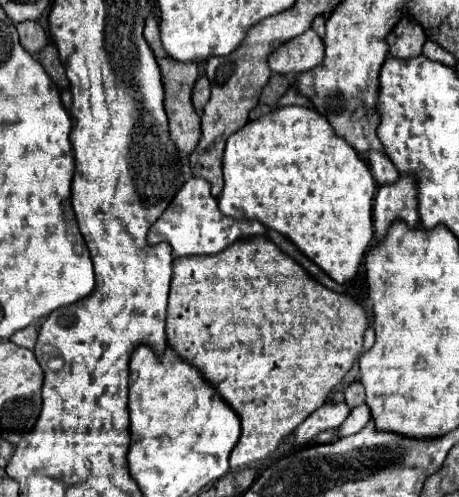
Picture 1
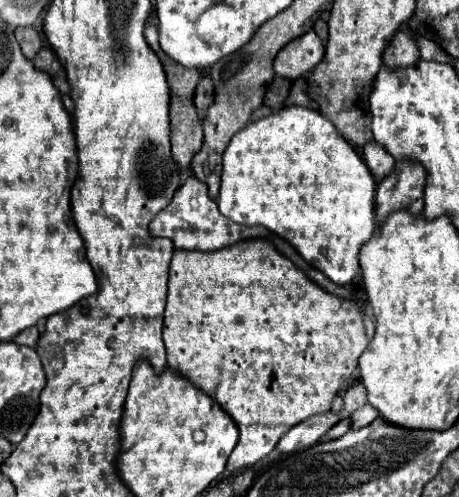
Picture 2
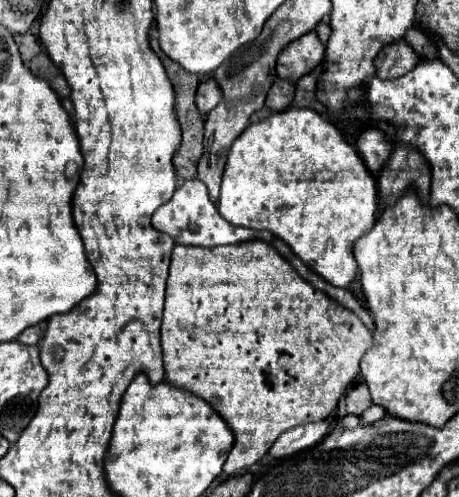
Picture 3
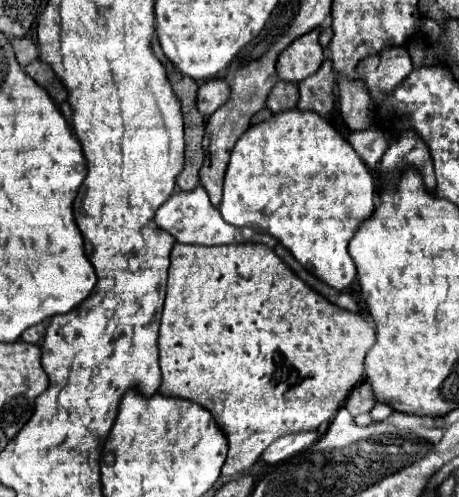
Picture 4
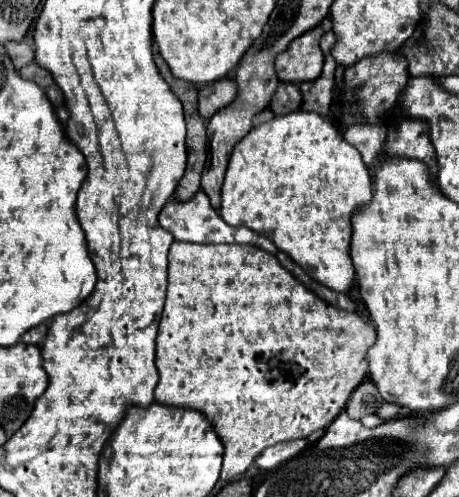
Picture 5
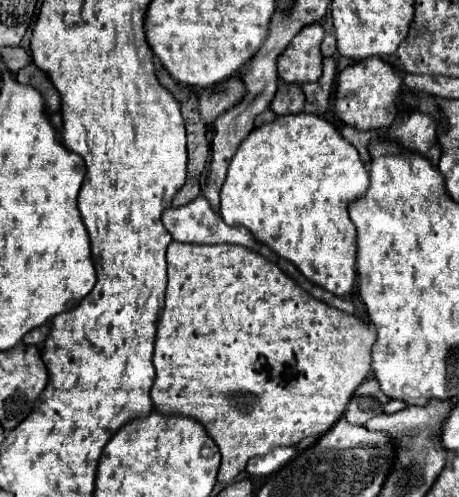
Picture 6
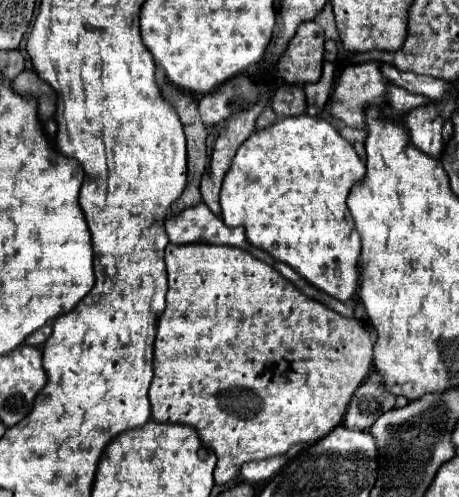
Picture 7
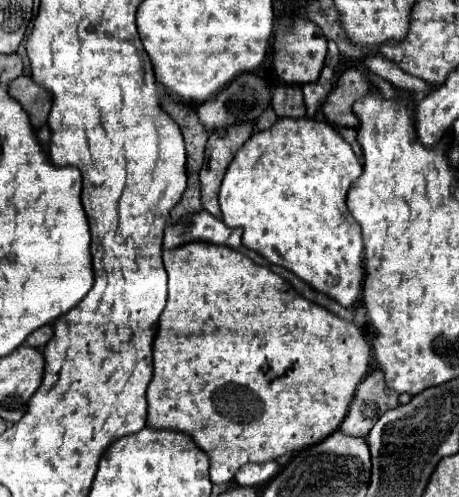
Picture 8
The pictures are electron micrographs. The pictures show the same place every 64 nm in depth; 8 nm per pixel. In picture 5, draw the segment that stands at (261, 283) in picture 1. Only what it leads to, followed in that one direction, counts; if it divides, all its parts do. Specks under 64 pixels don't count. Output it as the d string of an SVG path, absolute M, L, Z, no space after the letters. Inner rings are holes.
M174 242L168 254L168 294L164 312L160 318L158 340L156 340L156 366L160 372L160 382L154 390L154 400L166 406L188 406L198 412L204 412L206 418L212 422L216 434L224 444L224 464L220 478L234 480L236 474L244 474L254 458L268 446L274 446L284 440L298 440L308 438L316 430L328 428L328 424L342 412L346 406L348 396L356 390L356 386L368 374L368 360L366 352L376 342L376 328L362 320L356 312L346 312L342 308L330 306L314 292L304 288L286 268L280 266L276 256L250 246L250 244L220 244L220 246L204 246L204 244L188 244L188 242Z

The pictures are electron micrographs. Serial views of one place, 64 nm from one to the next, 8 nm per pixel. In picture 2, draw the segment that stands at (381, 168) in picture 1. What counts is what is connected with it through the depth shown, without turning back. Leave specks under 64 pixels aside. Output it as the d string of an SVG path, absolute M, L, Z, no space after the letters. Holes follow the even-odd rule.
M368 142L364 146L364 160L376 182L390 176L396 166L396 160L392 160L392 156L388 156L388 152L384 152L384 148L380 148L376 142Z

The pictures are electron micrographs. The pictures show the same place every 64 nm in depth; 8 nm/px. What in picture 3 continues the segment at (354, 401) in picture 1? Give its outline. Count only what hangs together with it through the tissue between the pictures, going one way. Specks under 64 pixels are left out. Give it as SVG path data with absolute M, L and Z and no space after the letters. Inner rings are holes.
M364 382L352 386L346 392L346 410L348 410L348 414L362 414L370 404L372 404L372 400L368 396L368 386Z

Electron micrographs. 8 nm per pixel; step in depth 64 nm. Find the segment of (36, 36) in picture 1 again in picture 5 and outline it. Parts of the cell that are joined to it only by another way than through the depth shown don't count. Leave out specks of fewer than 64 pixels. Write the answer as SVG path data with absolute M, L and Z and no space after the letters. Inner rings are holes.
M8 42L4 46L6 46L8 54L12 56L12 62L14 62L16 70L24 68L26 64L30 64L34 60L34 50L26 42Z

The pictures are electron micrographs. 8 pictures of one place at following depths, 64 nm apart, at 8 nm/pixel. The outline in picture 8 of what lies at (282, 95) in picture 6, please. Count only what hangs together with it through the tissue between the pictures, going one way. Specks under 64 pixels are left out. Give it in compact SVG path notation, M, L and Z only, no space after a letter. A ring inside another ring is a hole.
M280 84L272 94L272 108L280 118L302 118L306 114L302 86Z

